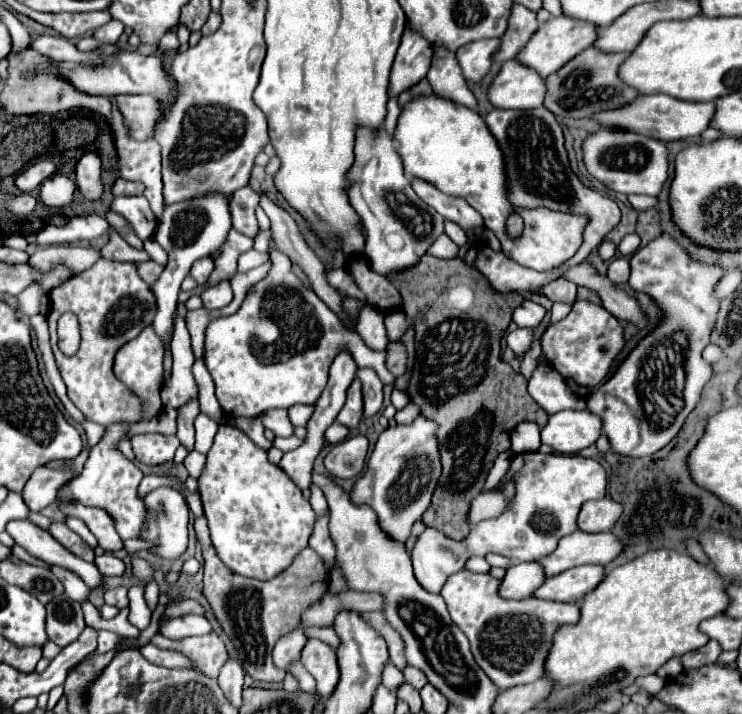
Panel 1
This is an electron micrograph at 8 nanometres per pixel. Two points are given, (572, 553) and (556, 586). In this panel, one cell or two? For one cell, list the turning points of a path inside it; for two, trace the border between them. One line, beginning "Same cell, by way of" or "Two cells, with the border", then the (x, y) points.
Two cells, with the border (548, 578), (560, 575), (563, 571), (578, 567), (579, 565), (601, 564), (604, 566)

